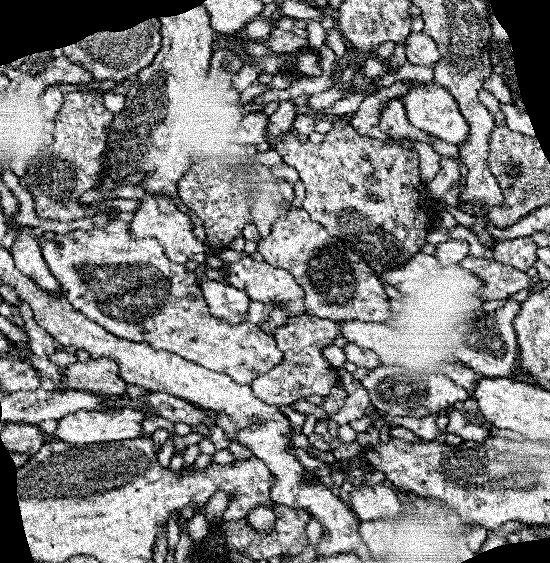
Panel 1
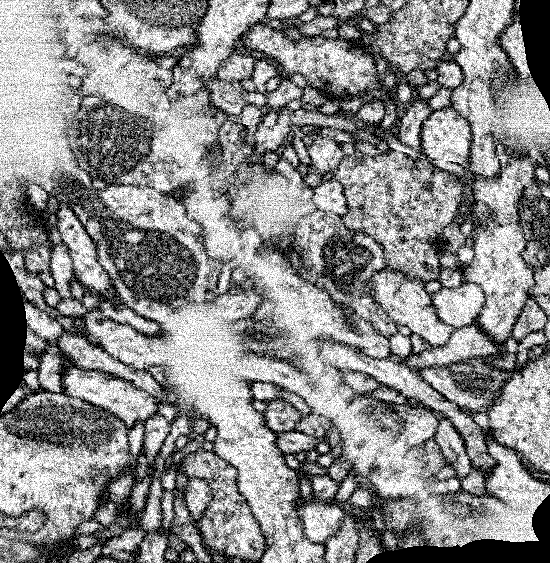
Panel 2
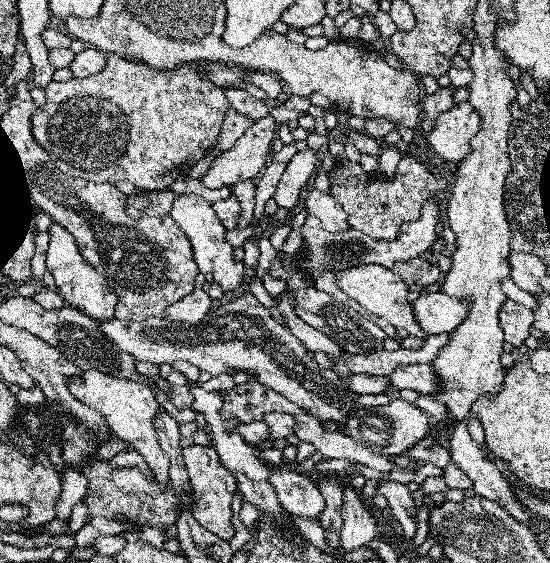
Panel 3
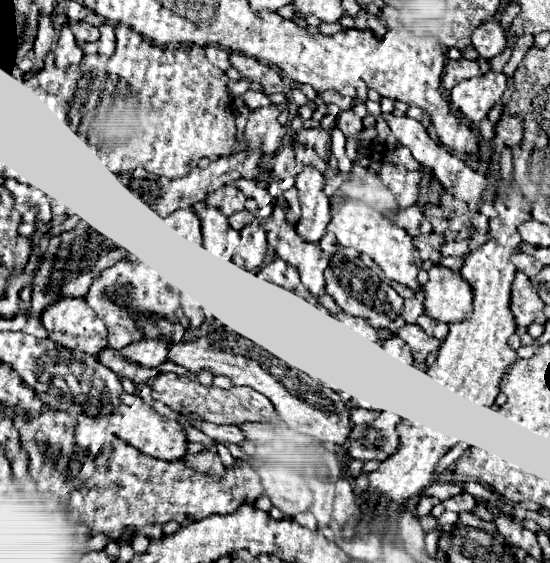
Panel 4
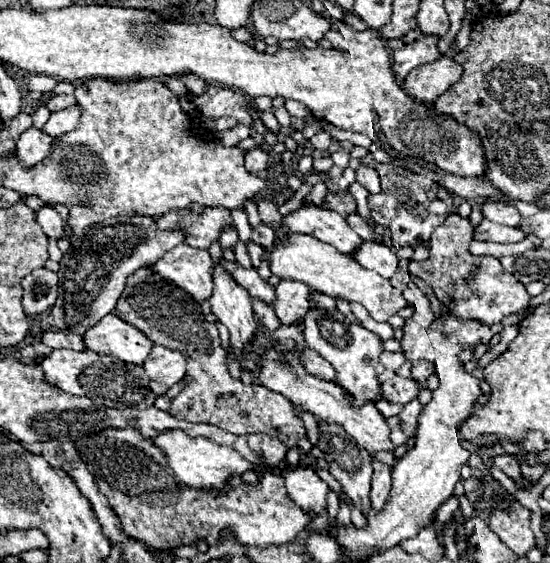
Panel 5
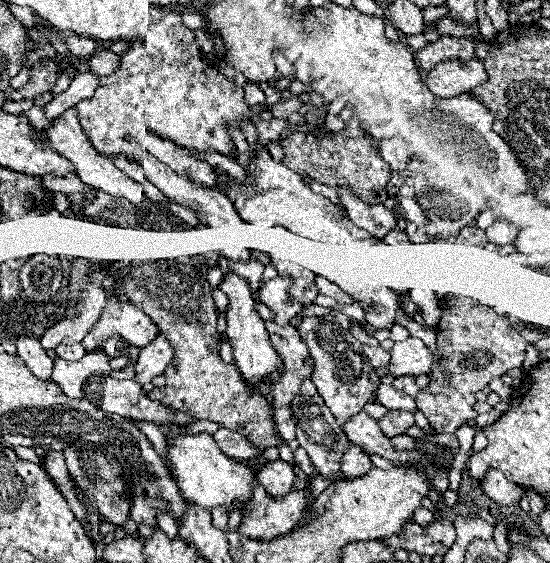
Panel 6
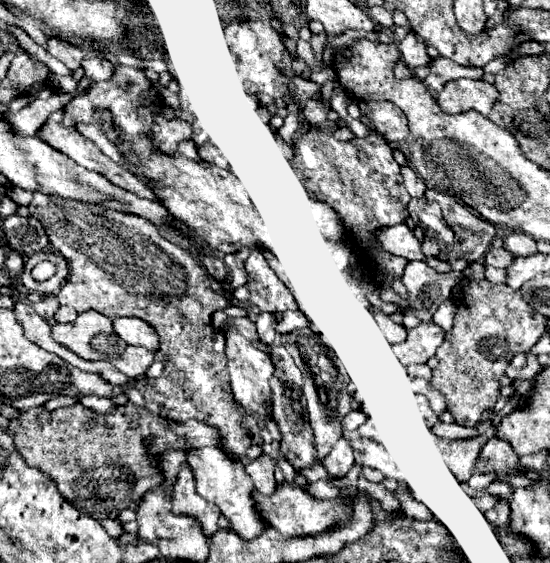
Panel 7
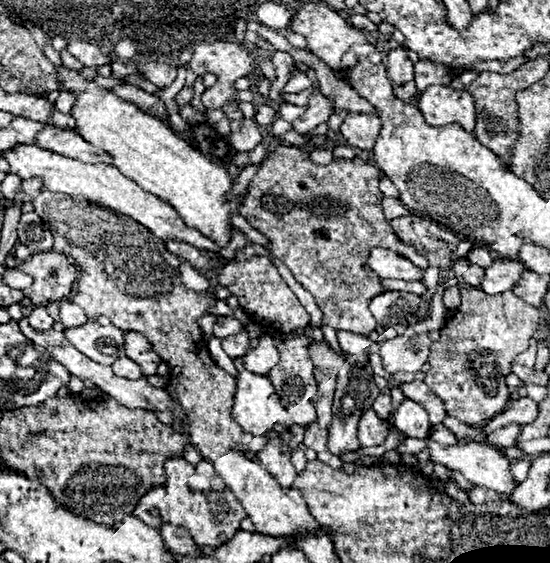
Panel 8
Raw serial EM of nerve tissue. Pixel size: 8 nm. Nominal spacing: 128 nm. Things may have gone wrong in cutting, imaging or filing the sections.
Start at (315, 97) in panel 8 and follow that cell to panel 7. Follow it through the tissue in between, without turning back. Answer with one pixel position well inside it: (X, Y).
(315, 111)

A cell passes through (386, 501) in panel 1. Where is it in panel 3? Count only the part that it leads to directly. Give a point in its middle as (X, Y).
(300, 495)

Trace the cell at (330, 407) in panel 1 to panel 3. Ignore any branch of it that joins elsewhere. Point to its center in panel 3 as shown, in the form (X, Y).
(281, 426)

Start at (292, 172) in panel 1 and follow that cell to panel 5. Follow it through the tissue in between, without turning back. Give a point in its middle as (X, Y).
(380, 257)

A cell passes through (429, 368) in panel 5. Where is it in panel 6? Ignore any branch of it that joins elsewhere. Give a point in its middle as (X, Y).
(405, 384)

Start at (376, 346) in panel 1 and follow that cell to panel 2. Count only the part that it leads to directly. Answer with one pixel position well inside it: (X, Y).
(304, 303)

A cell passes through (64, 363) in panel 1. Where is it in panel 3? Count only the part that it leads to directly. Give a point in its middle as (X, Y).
(48, 300)

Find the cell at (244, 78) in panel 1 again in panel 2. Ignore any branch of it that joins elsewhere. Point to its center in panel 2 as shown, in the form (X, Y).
(264, 71)

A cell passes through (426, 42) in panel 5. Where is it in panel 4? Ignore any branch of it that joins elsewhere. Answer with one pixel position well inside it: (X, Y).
(456, 70)

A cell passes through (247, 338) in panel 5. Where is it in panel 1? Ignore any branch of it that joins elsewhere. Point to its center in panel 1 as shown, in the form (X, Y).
(160, 217)

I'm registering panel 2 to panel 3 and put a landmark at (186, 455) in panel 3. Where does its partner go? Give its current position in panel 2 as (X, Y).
(203, 463)

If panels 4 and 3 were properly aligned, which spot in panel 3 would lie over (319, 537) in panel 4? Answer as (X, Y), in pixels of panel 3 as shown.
(327, 531)

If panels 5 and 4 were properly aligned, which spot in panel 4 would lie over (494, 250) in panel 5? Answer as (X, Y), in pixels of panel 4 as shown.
(519, 265)

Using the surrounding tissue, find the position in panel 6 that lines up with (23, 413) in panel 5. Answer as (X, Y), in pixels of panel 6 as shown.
(9, 408)

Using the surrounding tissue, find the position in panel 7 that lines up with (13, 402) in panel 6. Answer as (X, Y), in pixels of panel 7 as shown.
(0, 361)

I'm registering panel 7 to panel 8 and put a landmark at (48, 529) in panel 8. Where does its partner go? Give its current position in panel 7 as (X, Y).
(44, 529)

